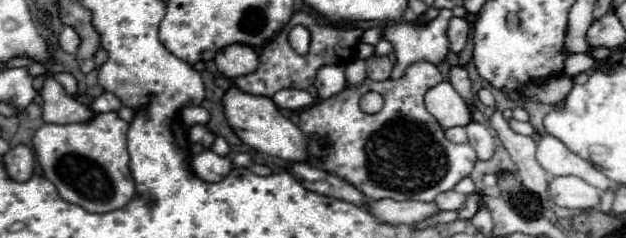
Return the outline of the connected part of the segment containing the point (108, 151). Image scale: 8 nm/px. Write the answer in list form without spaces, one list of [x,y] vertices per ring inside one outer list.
[[[96,113],[86,123],[50,125],[44,123],[34,135],[34,151],[42,173],[50,179],[64,201],[84,207],[90,213],[122,209],[134,197],[134,179],[128,169],[126,131],[128,123],[118,113]]]

